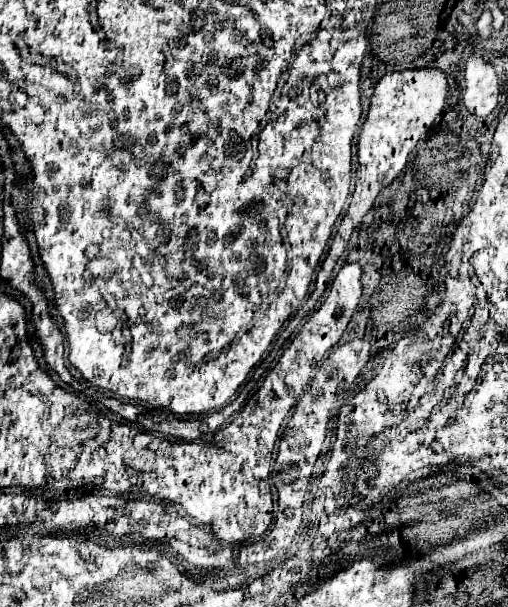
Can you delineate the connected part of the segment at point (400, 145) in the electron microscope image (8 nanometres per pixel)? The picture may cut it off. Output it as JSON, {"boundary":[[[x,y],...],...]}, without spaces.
{"boundary":[[[440,69],[394,71],[394,73],[386,73],[376,83],[374,93],[370,97],[370,109],[368,109],[366,121],[358,135],[358,169],[356,169],[356,187],[354,187],[354,201],[352,201],[354,205],[364,195],[374,195],[372,199],[376,199],[376,195],[402,173],[410,151],[428,133],[434,119],[442,113],[446,105],[446,95],[448,95],[448,81],[446,81],[446,73]]]}

